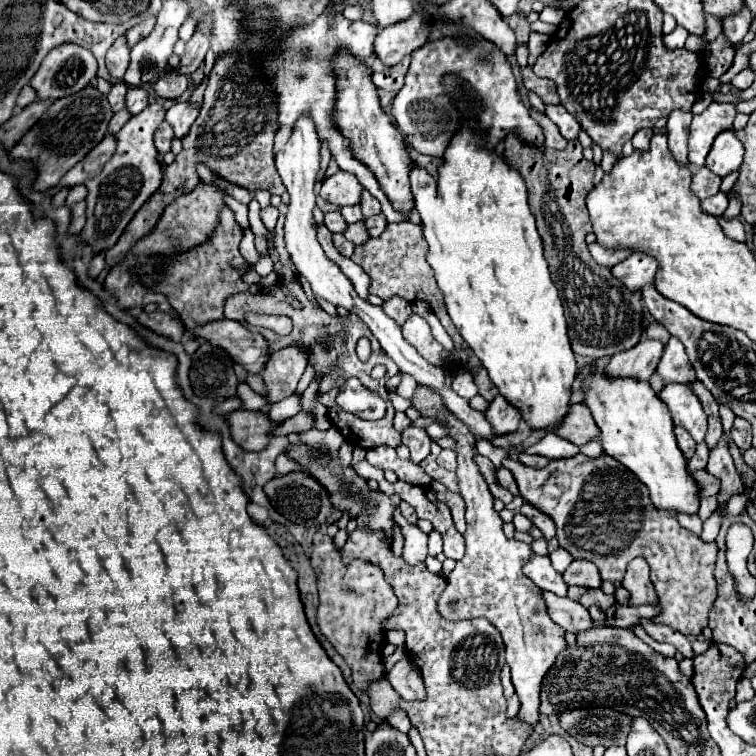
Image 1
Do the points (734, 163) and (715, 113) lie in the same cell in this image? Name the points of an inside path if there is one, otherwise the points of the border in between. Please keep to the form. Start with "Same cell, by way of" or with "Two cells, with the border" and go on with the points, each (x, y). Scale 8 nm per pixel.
Two cells, with the border (705, 165), (706, 158), (708, 157), (710, 150), (712, 149), (714, 140), (722, 132), (726, 132), (726, 130), (733, 129)

